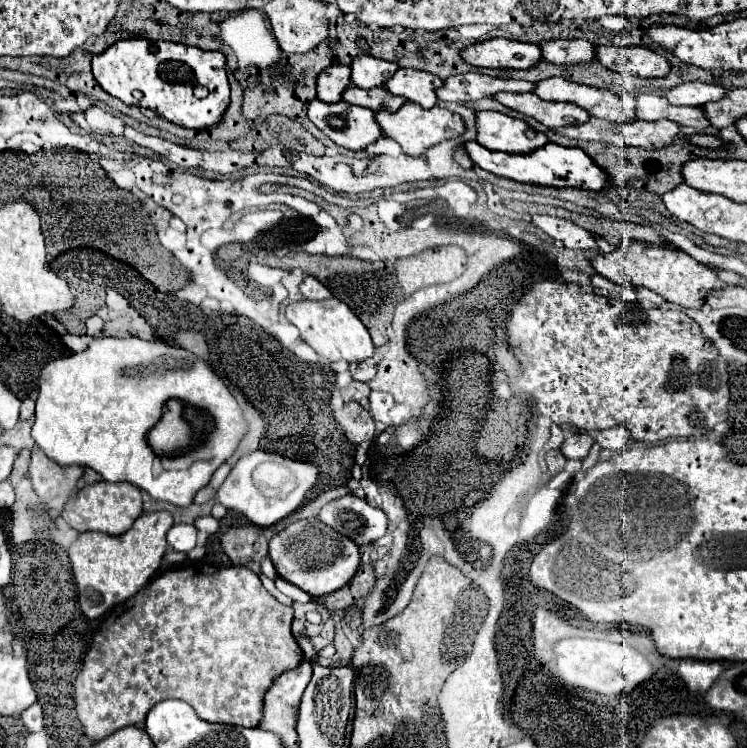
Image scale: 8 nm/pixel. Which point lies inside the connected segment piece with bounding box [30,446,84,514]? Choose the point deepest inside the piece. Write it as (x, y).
(54, 484)

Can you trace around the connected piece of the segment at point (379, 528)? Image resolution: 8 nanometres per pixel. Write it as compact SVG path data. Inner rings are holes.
M354 494L328 502L320 510L318 518L358 546L376 542L386 534L388 526L388 518L380 508L370 506L366 500Z

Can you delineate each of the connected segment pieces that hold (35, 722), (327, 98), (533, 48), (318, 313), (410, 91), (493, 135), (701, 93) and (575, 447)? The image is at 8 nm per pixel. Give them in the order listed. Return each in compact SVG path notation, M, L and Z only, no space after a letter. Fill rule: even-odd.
M36 702L32 704L26 712L22 712L22 722L28 732L40 732L44 728L44 718L42 718L42 706Z
M330 66L318 74L316 92L318 98L324 102L340 102L342 90L350 84L350 66Z
M492 38L484 42L476 42L460 52L466 64L478 68L516 68L524 70L532 64L540 62L540 46L526 44L506 38Z
M328 298L328 300L300 300L300 302L290 302L286 306L286 318L300 330L300 336L304 342L308 342L322 358L336 362L336 360L346 360L346 362L364 362L374 354L374 344L372 338L366 330L366 326L360 322L360 318L338 298Z
M398 68L398 72L384 84L386 90L394 96L404 96L410 102L420 104L422 108L432 108L436 104L436 88L444 82L424 70Z
M476 112L476 142L488 150L516 154L516 152L532 152L536 148L542 148L548 142L548 138L546 134L532 130L520 118L510 118L500 112Z
M704 82L678 84L666 92L666 100L672 106L704 106L706 102L720 100L722 96L726 96L726 88Z
M574 434L572 438L564 440L564 444L562 444L560 450L562 450L562 454L564 454L568 460L572 460L572 458L582 460L582 458L586 458L592 442L594 442L594 440L592 440L588 434Z

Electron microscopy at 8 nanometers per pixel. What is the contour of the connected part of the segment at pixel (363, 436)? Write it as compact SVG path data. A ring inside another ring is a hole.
M356 402L344 404L340 410L334 412L334 418L338 420L346 438L352 444L360 444L364 440L374 438L374 418L360 404Z

